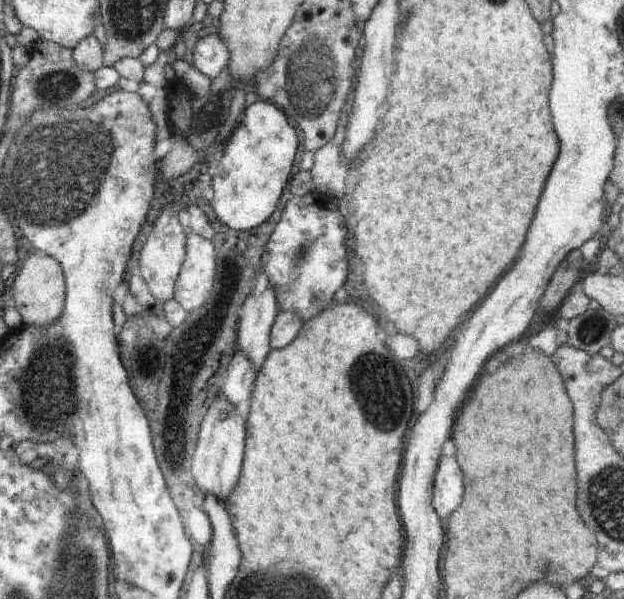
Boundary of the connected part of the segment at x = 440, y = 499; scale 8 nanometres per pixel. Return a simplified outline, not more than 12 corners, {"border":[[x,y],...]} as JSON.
{"border":[[453,457],[435,472],[433,507],[441,519],[463,501],[463,473]]}

